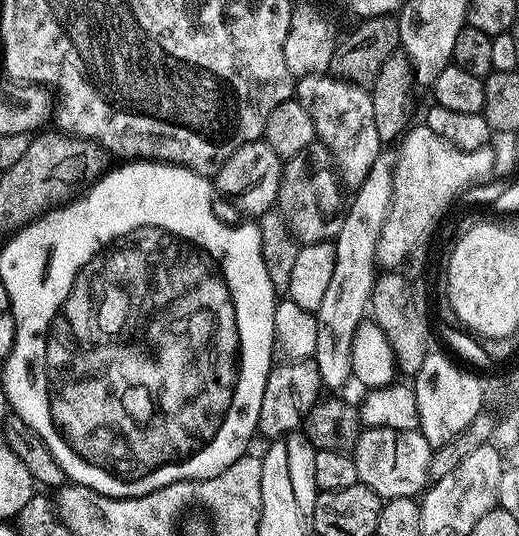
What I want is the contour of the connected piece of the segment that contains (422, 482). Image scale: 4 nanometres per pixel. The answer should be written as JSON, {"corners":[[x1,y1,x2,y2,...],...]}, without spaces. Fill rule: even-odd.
{"corners":[[365,428,351,455,358,481,375,490,375,494,379,494,386,501,404,496,420,497,430,483,429,467,433,458,433,448,420,430,412,432]]}

